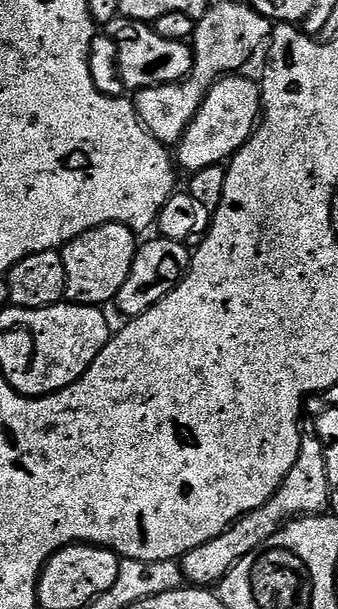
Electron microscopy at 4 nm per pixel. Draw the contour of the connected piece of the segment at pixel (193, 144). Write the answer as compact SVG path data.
M228 74L216 85L204 93L202 106L196 111L196 117L184 131L184 137L178 141L174 156L179 167L191 174L206 166L224 164L231 161L242 145L251 137L258 127L262 116L262 88L244 74Z

